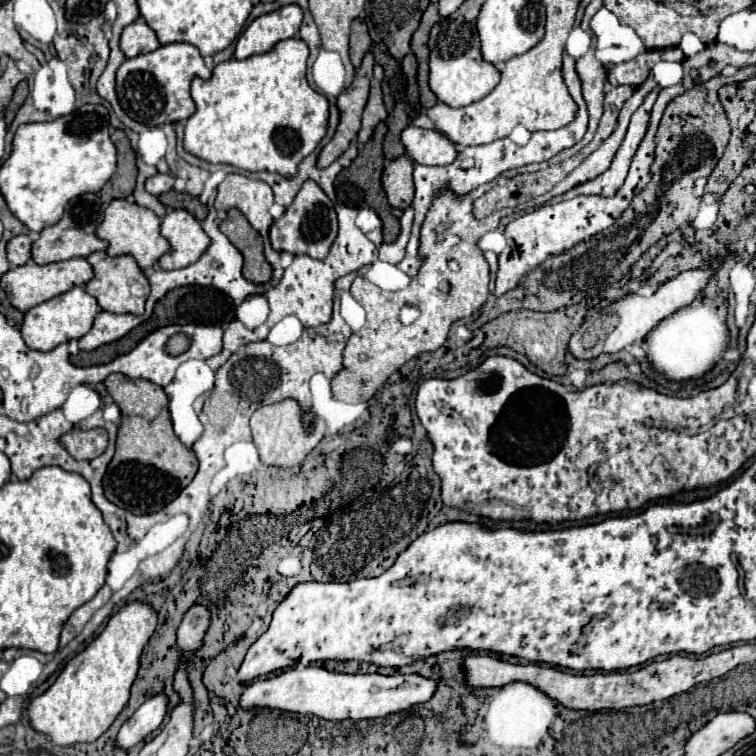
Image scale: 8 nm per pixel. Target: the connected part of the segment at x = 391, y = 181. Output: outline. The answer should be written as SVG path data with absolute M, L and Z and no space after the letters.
M404 155L388 163L382 173L382 185L394 209L404 211L412 205L412 199L414 199L412 171L414 171L414 163Z

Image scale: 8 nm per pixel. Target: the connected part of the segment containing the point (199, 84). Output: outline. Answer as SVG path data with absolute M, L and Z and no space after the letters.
M284 39L270 53L254 55L244 61L230 59L214 67L208 81L192 81L196 113L184 127L184 149L208 163L226 163L244 171L270 171L286 179L296 175L296 167L318 147L328 129L330 103L306 81L308 45L302 39Z

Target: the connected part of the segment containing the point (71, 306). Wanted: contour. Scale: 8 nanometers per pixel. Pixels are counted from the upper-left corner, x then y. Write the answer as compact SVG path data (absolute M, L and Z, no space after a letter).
M74 287L68 293L54 297L46 303L36 305L34 309L30 309L24 315L24 323L22 323L22 337L26 341L26 345L34 351L52 351L54 347L68 343L70 339L80 339L84 337L94 323L94 317L100 313L100 305L96 303L96 299L92 295L88 295L82 287Z

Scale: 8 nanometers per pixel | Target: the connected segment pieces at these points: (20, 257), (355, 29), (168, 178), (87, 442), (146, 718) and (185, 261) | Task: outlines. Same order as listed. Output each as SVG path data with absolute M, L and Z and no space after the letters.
M28 233L12 237L10 243L8 243L8 247L6 247L6 251L8 251L8 261L14 267L28 263L30 257L32 257L32 253L30 253L32 251L32 237Z
M356 19L352 23L352 35L350 35L350 59L352 59L352 65L358 69L366 51L370 49L372 45L372 39L368 35L368 27L362 19Z
M158 173L156 177L150 177L150 179L146 181L146 191L152 193L152 195L160 195L160 193L170 191L172 185L174 185L174 177L172 177L172 175L162 175L162 173Z
M74 429L72 433L62 437L64 447L68 453L82 461L82 459L96 459L96 455L102 455L108 447L108 435L104 429L92 429L92 431L82 431Z
M164 693L148 697L136 709L136 713L122 725L116 745L122 749L130 749L132 745L140 743L146 735L150 735L160 727L160 723L166 717L166 709L168 709L168 697Z
M174 209L170 211L164 219L162 219L162 235L168 239L172 251L166 253L160 259L160 267L162 269L184 269L192 263L196 263L200 259L200 255L208 249L210 245L210 237L204 233L202 225L186 211L186 209Z

